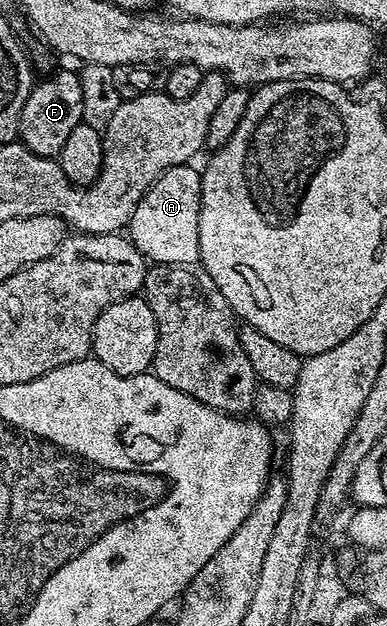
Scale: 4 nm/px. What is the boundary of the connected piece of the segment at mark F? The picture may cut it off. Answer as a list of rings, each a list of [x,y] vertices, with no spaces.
[[[64,69],[45,81],[37,80],[32,86],[26,103],[22,103],[22,115],[20,116],[20,131],[18,140],[25,145],[34,155],[59,158],[62,146],[74,131],[83,122],[82,87],[80,86],[79,72]]]

